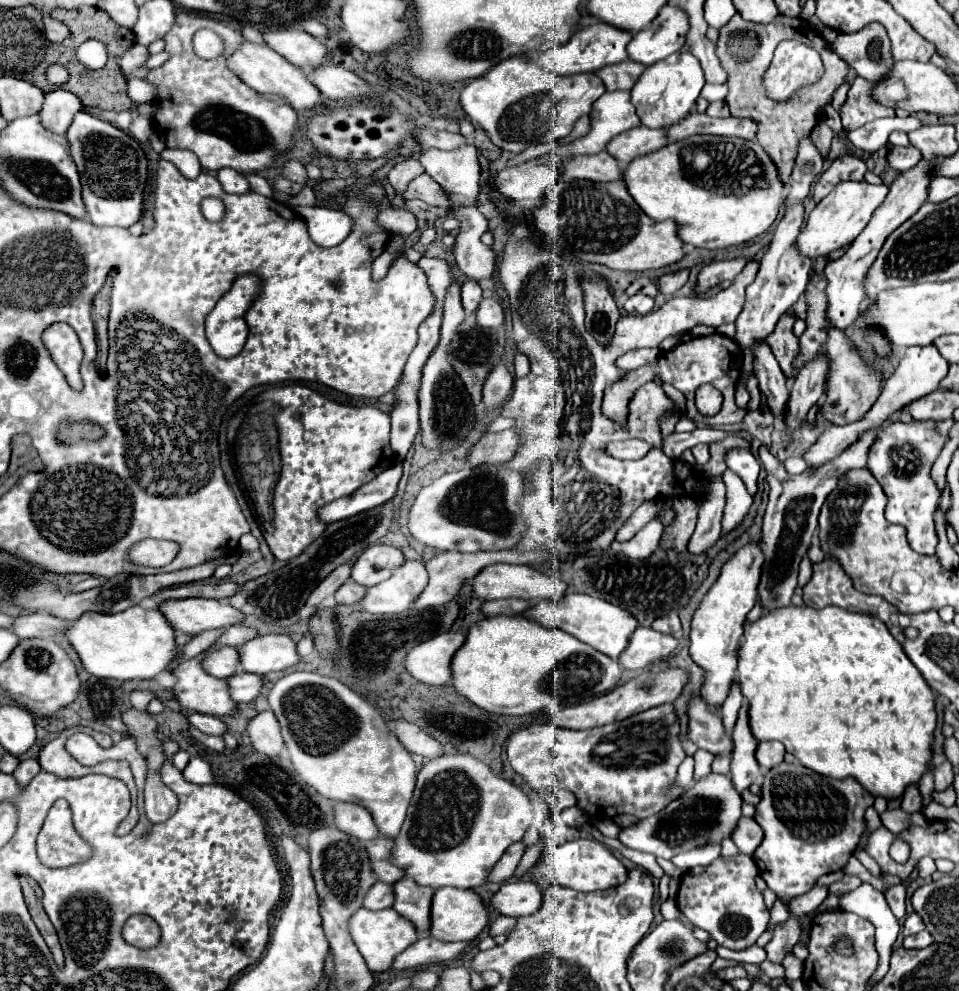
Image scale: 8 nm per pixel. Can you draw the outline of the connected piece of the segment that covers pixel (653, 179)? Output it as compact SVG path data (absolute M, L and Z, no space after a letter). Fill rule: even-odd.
M690 136L682 142L666 144L648 156L632 160L624 172L624 182L632 198L652 220L676 220L678 234L686 244L708 250L740 246L764 234L774 224L786 198L786 184L778 178L776 164L772 164L764 148L752 140L728 136Z

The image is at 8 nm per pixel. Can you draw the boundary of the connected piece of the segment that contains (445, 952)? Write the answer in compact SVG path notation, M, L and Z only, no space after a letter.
M424 936L416 940L412 946L408 946L402 954L396 956L392 968L394 970L408 970L408 968L420 968L430 964L440 964L456 958L464 950L464 942L440 942L430 936Z

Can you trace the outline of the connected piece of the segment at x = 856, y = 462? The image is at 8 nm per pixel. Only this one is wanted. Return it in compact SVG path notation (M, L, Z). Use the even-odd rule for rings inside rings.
M876 430L866 432L856 444L852 444L848 450L844 450L836 460L824 464L816 472L802 472L800 476L792 476L786 472L784 464L768 452L764 444L758 448L760 462L766 470L766 482L770 486L768 492L768 506L764 514L764 526L762 526L762 550L766 556L766 562L762 566L762 578L758 586L758 598L766 610L784 608L790 606L790 598L796 588L798 578L798 564L802 556L808 552L812 544L814 530L818 526L818 514L826 500L826 496L836 488L838 478L850 470L850 468L864 468L866 466L866 452L872 446L876 438Z

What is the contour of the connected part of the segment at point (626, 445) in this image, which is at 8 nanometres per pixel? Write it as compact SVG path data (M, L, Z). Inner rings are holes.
M624 440L608 444L608 452L618 460L638 460L650 452L650 444L642 440Z

